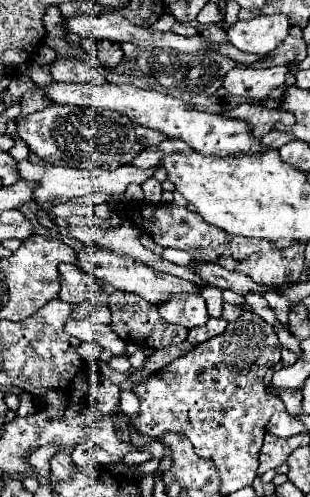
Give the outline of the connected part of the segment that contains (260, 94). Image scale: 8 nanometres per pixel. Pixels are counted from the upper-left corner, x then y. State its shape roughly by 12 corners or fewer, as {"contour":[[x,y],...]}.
{"contour":[[287,67],[231,69],[231,95],[265,99],[285,83]]}

